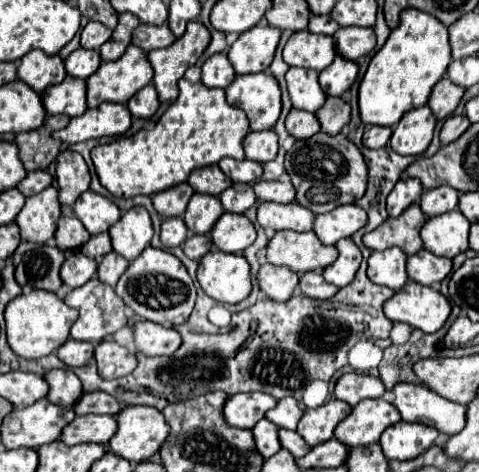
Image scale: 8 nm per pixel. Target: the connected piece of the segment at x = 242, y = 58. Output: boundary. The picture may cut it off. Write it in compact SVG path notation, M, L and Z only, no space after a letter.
M252 27L234 41L228 49L228 59L238 75L260 73L266 71L272 63L276 45L280 41L280 29L268 27Z

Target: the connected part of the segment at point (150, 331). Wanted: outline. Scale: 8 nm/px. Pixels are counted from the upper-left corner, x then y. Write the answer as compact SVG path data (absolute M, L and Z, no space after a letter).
M136 321L134 323L136 351L144 355L172 355L180 347L180 333L174 327L160 323Z

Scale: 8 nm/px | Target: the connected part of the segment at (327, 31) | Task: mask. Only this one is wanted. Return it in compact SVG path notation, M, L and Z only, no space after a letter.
M312 15L308 31L312 33L324 33L324 35L334 35L338 31L338 23L332 21L330 15Z

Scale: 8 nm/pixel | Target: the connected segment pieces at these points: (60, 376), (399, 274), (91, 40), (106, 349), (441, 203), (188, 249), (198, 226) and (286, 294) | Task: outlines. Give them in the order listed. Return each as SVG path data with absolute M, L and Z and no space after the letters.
M52 369L52 373L46 373L44 379L50 385L46 399L56 405L70 407L82 395L82 383L72 369Z
M396 247L372 253L368 259L368 277L372 283L390 287L394 291L402 289L408 281L406 255Z
M88 21L88 25L82 29L80 45L84 49L100 49L110 39L110 29L98 21Z
M104 339L96 349L94 357L98 363L98 373L102 379L118 379L130 375L136 367L136 357L116 341Z
M436 187L430 191L424 191L420 197L420 207L426 217L442 215L446 211L452 211L458 205L460 193L452 187Z
M190 235L184 241L184 253L196 261L200 261L210 249L212 249L212 241L208 235Z
M194 193L186 207L184 223L190 233L208 233L222 213L224 213L224 209L222 209L218 197Z
M270 263L260 267L256 279L260 289L266 293L266 297L274 301L288 301L298 285L298 275L294 271Z

